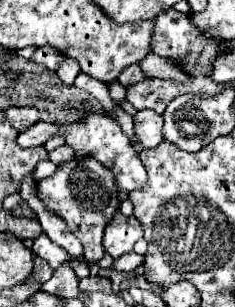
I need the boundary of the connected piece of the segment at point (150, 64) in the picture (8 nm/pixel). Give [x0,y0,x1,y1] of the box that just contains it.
[140,54,188,82]

